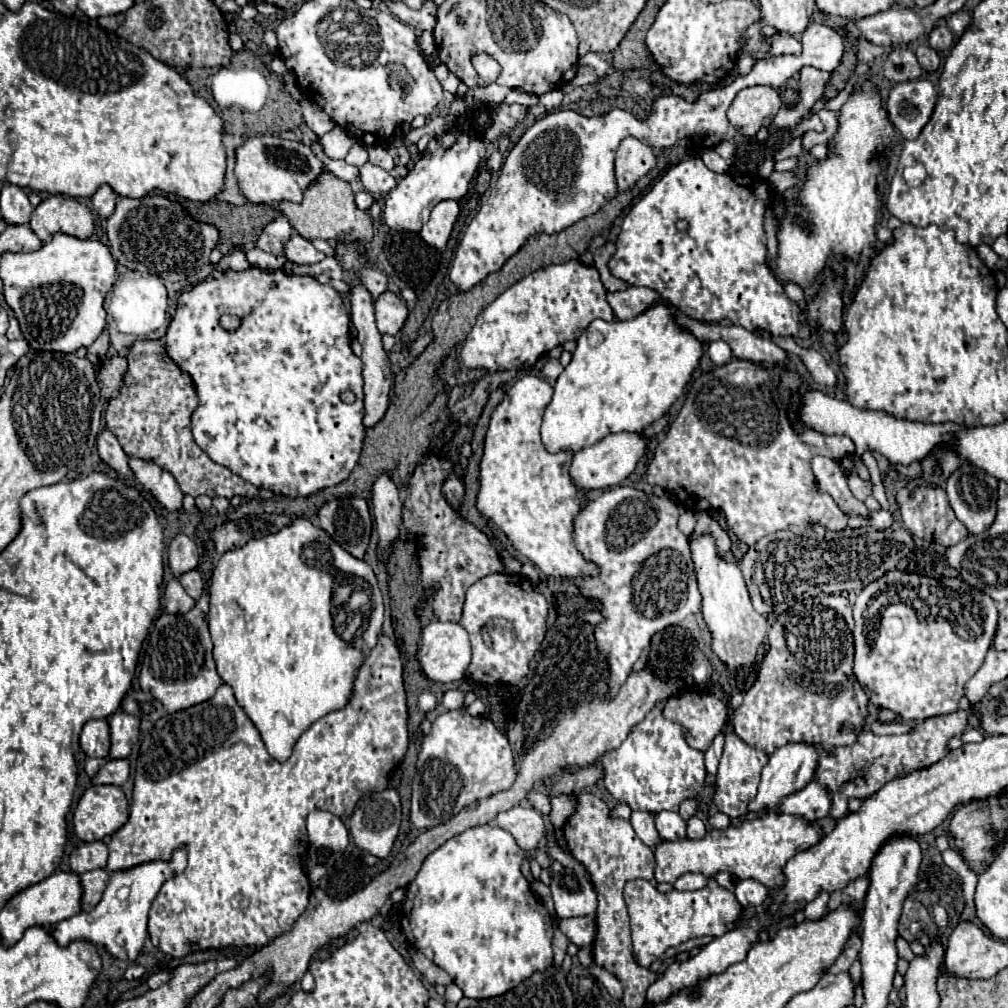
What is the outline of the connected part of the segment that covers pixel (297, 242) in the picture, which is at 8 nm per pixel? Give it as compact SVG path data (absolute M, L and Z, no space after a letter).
M292 234L292 238L286 242L286 258L296 262L296 264L316 264L320 260L324 260L326 256L322 252L318 252L306 238L302 238L300 234Z

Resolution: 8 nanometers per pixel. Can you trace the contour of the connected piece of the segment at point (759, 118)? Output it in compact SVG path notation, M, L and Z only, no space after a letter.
M750 86L736 94L730 104L730 124L742 136L754 136L780 110L780 96L770 86Z

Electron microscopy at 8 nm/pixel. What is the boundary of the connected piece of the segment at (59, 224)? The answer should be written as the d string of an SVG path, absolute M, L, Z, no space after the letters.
M68 196L44 198L30 218L30 228L42 242L50 242L56 232L76 238L90 238L94 232L94 216L88 206Z

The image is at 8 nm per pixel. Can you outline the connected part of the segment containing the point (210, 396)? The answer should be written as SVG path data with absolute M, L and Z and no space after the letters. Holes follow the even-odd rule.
M248 268L242 272L228 270L228 272L224 272L222 278L204 280L204 282L196 284L190 292L180 294L176 314L174 314L168 334L166 334L166 348L168 348L170 358L192 376L194 386L196 386L198 408L192 414L192 434L194 434L196 444L214 462L230 468L234 474L242 476L256 488L268 488L274 494L284 494L290 498L310 496L318 490L324 490L324 488L344 482L350 476L350 472L354 470L354 466L358 464L362 444L364 444L364 434L366 434L366 426L362 422L362 418L364 418L362 360L350 348L350 314L344 306L342 294L336 292L330 284L320 284L320 282L316 282L316 278L310 278L310 276L292 276L292 274L286 274L284 270L260 270L260 268ZM224 314L240 318L240 326L232 332L224 330L220 326L220 318ZM344 390L352 390L358 400L354 404L344 404L340 400L340 392L344 392Z

